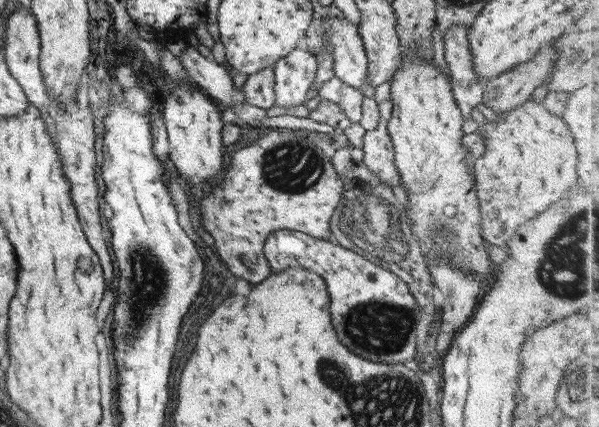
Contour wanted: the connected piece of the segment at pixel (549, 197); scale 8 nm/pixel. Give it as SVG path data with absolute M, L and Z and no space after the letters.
M529 98L523 106L500 112L497 116L499 120L485 119L483 125L478 128L484 142L484 154L477 158L473 165L474 188L480 204L480 235L487 242L496 244L506 251L505 242L513 236L513 232L527 220L547 210L577 180L575 172L577 150L567 124L559 116L545 110L542 102L535 102Z

